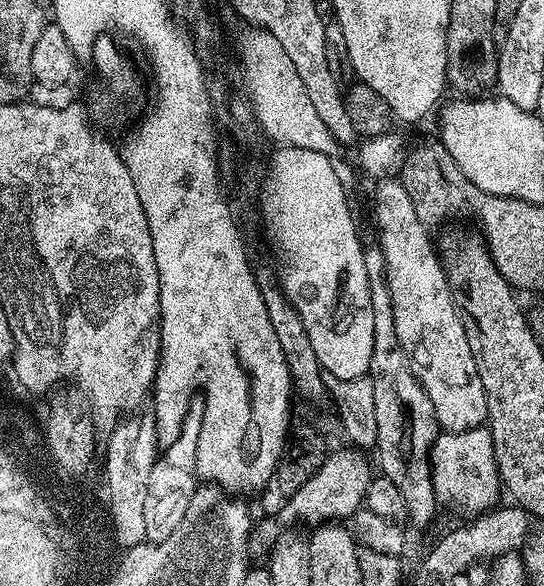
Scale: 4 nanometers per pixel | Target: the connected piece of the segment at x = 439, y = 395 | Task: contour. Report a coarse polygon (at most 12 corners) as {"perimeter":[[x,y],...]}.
{"perimeter":[[401,180],[373,189],[399,343],[438,426],[487,395],[442,258]]}

